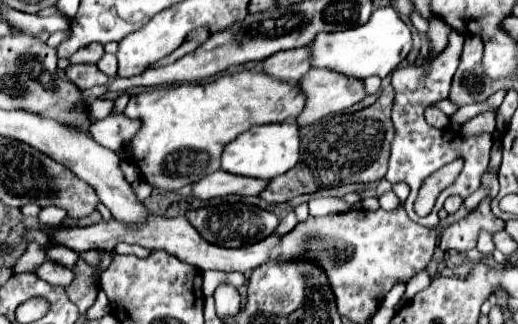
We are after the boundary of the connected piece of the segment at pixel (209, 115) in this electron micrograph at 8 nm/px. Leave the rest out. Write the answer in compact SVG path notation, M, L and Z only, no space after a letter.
M244 70L224 74L210 84L184 84L154 88L130 98L124 116L140 120L142 126L130 140L132 162L150 186L176 192L220 168L224 146L256 124L294 120L304 108L304 96L288 82L264 78L260 72Z

